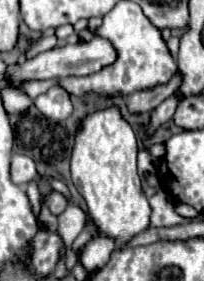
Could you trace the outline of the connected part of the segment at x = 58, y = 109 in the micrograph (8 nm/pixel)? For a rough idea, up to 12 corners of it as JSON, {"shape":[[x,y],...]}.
{"shape":[[49,88],[33,104],[51,120],[73,112],[69,92]]}

